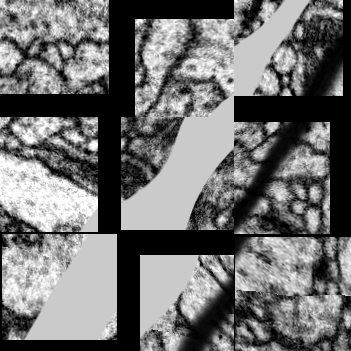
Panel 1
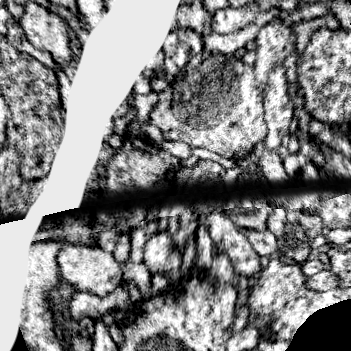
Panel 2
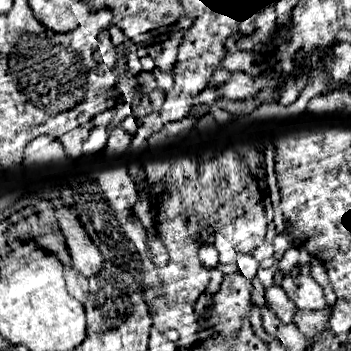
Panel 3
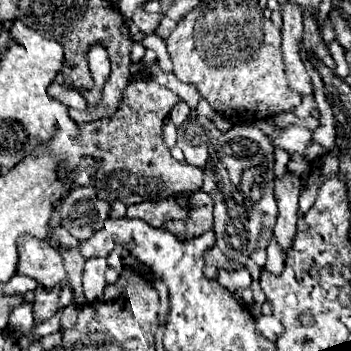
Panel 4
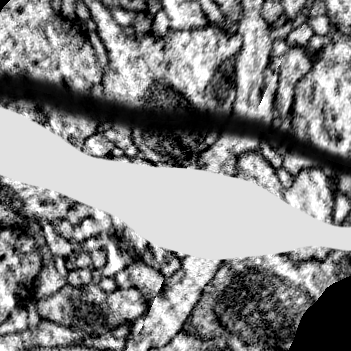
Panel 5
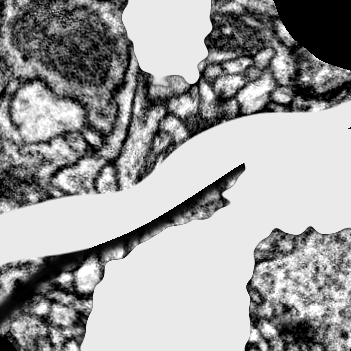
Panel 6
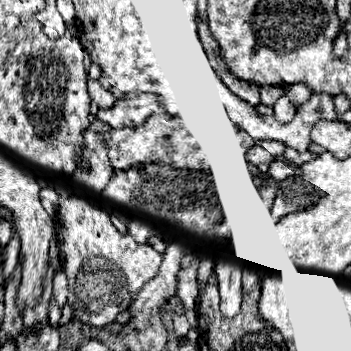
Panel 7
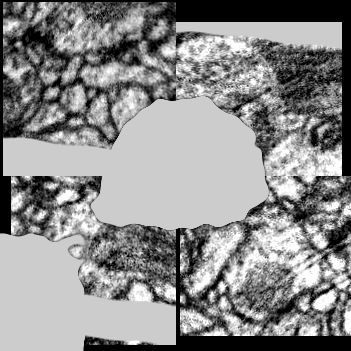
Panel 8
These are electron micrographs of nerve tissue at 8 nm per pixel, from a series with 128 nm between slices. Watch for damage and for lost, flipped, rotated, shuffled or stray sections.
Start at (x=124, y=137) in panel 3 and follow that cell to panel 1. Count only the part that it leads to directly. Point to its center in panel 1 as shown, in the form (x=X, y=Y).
(x=49, y=53)

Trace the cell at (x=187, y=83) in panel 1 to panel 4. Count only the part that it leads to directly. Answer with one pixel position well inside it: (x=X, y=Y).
(x=199, y=217)

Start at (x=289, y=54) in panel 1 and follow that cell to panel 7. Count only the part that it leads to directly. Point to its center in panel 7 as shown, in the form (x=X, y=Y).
(x=104, y=97)

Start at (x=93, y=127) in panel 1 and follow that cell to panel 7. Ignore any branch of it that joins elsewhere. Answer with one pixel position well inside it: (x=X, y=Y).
(x=258, y=156)

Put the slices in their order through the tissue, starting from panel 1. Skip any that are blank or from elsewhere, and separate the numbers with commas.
1, 7, 4, 2, 8, 5, 6, 3

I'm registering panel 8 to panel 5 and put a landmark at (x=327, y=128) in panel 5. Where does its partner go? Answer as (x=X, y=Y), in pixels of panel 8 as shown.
(x=76, y=25)

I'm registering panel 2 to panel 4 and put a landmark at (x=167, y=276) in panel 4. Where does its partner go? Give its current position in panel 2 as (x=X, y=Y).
(x=228, y=271)

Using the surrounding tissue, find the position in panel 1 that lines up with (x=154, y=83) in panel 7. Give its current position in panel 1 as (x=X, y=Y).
(x=179, y=83)

